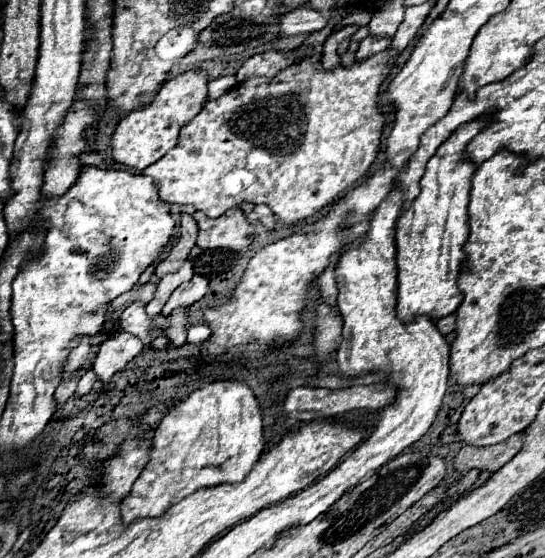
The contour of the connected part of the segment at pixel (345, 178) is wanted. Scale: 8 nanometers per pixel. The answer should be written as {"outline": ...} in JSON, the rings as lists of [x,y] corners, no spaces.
{"outline":[[[386,49],[378,55],[372,55],[360,63],[354,63],[350,67],[336,67],[332,71],[324,71],[320,63],[300,63],[300,65],[292,65],[292,67],[286,67],[284,71],[280,71],[276,77],[272,79],[248,79],[236,87],[232,87],[226,95],[214,99],[214,101],[208,101],[202,111],[182,127],[180,131],[180,137],[178,137],[178,143],[174,149],[170,149],[162,159],[158,159],[156,163],[148,165],[142,175],[148,175],[154,179],[154,185],[158,189],[158,195],[162,201],[168,201],[168,203],[188,203],[188,205],[194,205],[198,211],[204,211],[208,217],[220,217],[226,209],[232,207],[232,201],[256,201],[256,203],[264,203],[272,209],[272,213],[276,213],[276,217],[282,221],[282,223],[300,223],[308,217],[312,217],[314,213],[320,213],[324,207],[332,205],[340,193],[344,193],[348,187],[352,187],[354,183],[358,183],[358,179],[362,179],[368,171],[368,167],[372,165],[372,161],[376,159],[376,151],[378,151],[378,143],[380,143],[380,131],[382,131],[382,125],[384,125],[384,117],[380,115],[380,109],[378,109],[378,103],[376,103],[376,95],[380,91],[380,85],[382,81],[388,77],[390,73],[390,57],[392,57],[392,51]]]}

